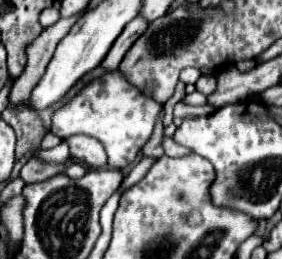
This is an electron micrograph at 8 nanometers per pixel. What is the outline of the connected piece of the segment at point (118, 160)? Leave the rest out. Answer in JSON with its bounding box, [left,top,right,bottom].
[50,70,158,170]

